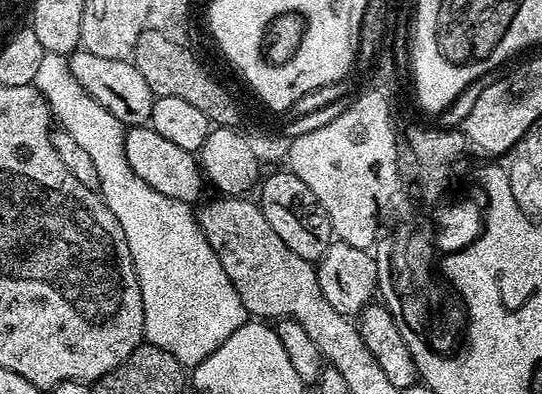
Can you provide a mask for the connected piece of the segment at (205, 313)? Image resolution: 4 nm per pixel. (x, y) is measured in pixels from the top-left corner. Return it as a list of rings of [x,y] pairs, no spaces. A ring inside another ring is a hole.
[[[47,53],[39,73],[35,73],[35,86],[49,102],[52,118],[61,122],[60,130],[71,133],[95,163],[96,190],[123,229],[141,286],[145,339],[171,353],[182,367],[196,367],[246,323],[247,314],[219,258],[203,237],[194,208],[151,189],[127,165],[126,128],[75,81],[66,56]]]

